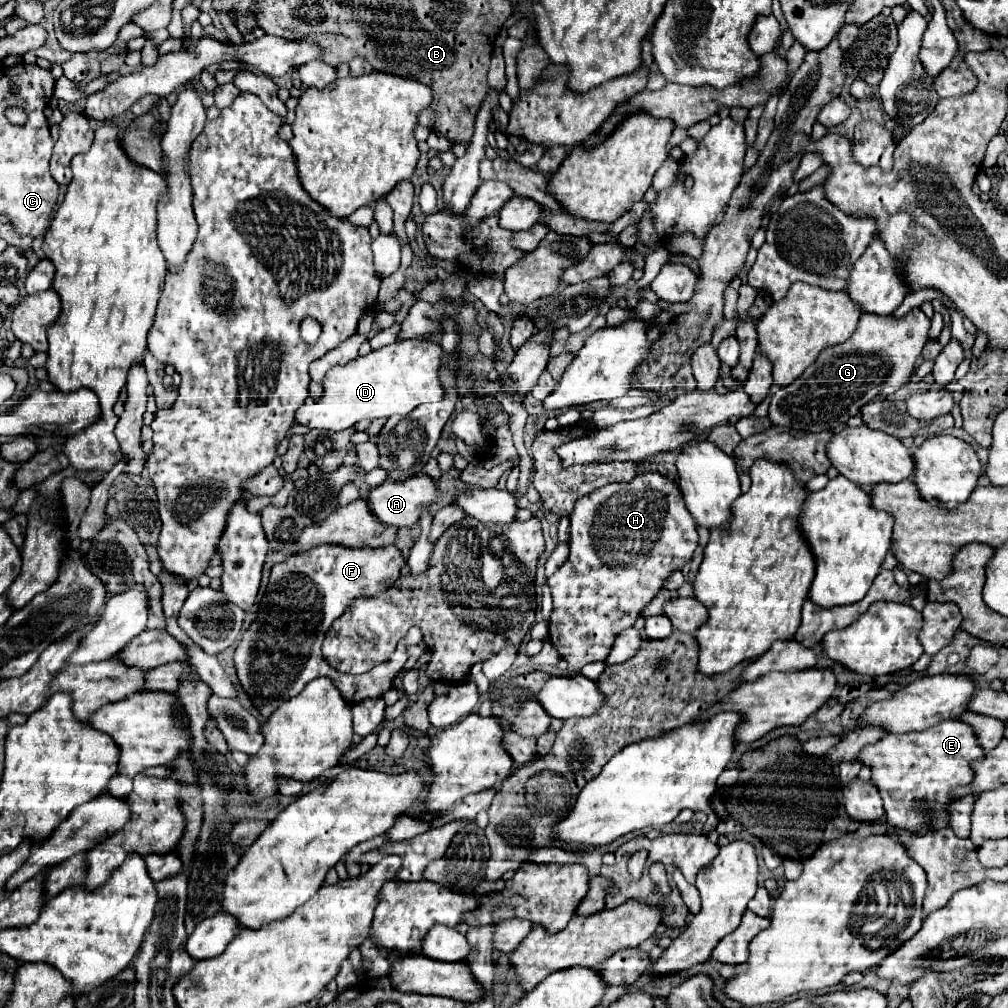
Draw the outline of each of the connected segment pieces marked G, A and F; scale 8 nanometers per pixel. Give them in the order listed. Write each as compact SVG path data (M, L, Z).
M911 309L905 317L897 319L877 317L863 313L855 333L841 345L823 349L813 365L797 377L791 385L779 387L771 395L769 403L769 421L773 425L789 427L795 431L821 433L837 431L845 421L859 413L859 409L871 401L871 389L881 389L881 385L897 387L909 383L915 361L921 355L921 349L929 341L929 319L921 309Z
M425 475L399 483L381 483L379 487L371 489L367 505L377 521L397 529L411 529L419 521L423 505L429 507L437 497L437 483Z
M319 545L307 553L291 555L271 569L269 585L259 603L257 617L241 635L233 655L239 683L263 717L269 717L281 703L299 695L309 681L323 675L341 689L349 705L365 699L379 699L391 689L395 675L407 661L407 645L417 645L423 639L419 629L409 631L385 663L357 677L337 673L333 667L329 667L329 663L321 657L321 643L329 625L341 617L353 599L377 595L379 591L389 589L399 579L399 569L403 565L405 559L393 545L379 549Z

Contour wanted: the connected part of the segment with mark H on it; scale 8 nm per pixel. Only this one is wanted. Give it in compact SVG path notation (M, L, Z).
M641 473L635 481L609 483L581 499L577 499L569 529L569 557L547 579L553 593L553 611L549 619L549 641L569 663L569 671L577 673L583 665L605 661L617 635L635 625L641 609L659 593L663 581L681 569L697 547L697 531L691 513L685 509L677 483L659 473Z

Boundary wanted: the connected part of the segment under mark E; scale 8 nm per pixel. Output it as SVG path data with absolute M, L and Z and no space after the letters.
M941 721L919 733L885 735L877 743L865 745L857 761L871 767L871 781L885 803L887 823L917 831L921 827L941 829L947 825L949 815L945 807L951 803L947 791L957 785L969 785L973 781L969 763L983 757L983 749L969 725L961 721Z

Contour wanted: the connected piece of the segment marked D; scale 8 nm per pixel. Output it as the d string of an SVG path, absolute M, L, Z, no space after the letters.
M405 339L395 341L387 347L371 351L365 357L349 361L345 367L333 367L323 381L323 397L305 401L295 415L299 425L309 429L329 429L341 431L353 427L361 419L391 417L395 413L411 413L421 403L431 403L443 399L443 389L439 385L437 367L441 361L441 347L433 341Z

